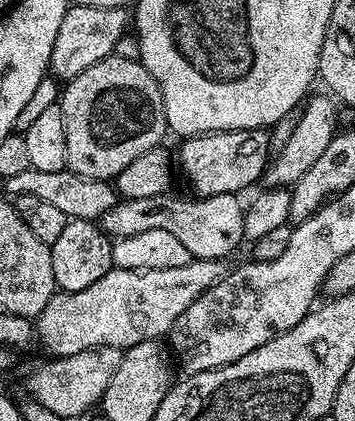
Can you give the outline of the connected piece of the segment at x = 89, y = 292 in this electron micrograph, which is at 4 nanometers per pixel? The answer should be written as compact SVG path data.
M194 258L179 268L109 269L87 288L55 293L35 318L36 337L39 342L41 338L46 355L55 358L75 356L75 352L87 352L100 346L114 346L124 351L140 341L164 339L175 320L179 320L203 292L225 277L225 265L224 261Z

